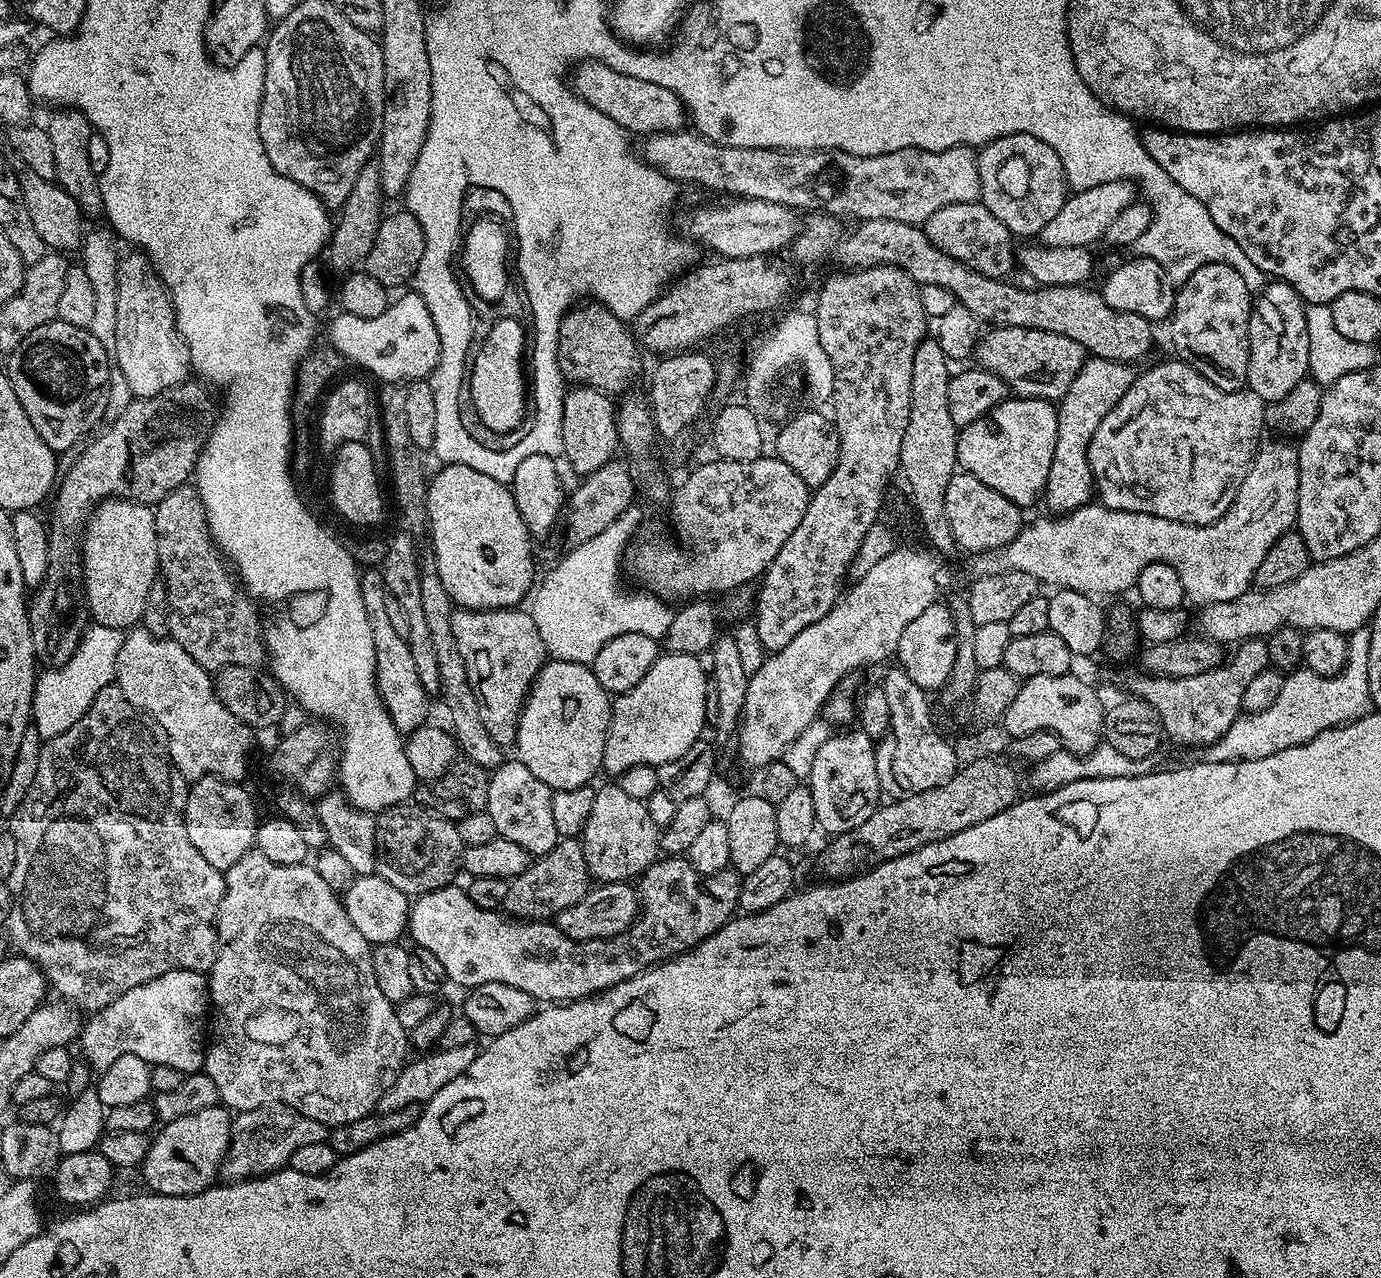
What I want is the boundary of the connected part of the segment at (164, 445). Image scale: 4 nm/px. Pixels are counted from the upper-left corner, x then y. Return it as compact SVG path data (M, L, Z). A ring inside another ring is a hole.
M192 383L167 388L160 396L134 398L130 406L107 425L109 428L69 466L68 473L65 476L63 473L51 501L52 520L48 524L50 566L40 587L31 593L26 608L36 658L41 665L66 663L90 624L78 533L93 507L102 500L113 498L127 498L138 504L155 506L170 494L170 490L189 483L195 473L206 436L203 431L200 433L204 416L196 412L201 385Z

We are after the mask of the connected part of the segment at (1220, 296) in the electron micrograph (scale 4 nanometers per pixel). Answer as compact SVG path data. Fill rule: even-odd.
M1207 264L1179 285L1176 306L1172 309L1172 348L1175 359L1189 364L1202 378L1214 382L1218 390L1241 391L1248 382L1248 323L1252 313L1253 293L1249 292L1242 274L1225 264Z

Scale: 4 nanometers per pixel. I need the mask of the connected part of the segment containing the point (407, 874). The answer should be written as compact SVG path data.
M415 802L385 808L376 821L375 875L396 886L409 898L449 887L462 864L462 845L455 823L436 810Z

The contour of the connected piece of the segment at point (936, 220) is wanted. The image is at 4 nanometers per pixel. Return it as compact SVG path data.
M971 200L944 206L942 210L934 210L922 227L930 242L938 246L942 254L950 254L950 258L978 270L978 274L999 280L1009 275L1007 272L1011 270L1012 264L1014 268L1012 232L1006 230L1006 226L1002 226L1002 222L998 222L998 218L994 218L994 214L990 214L990 210L986 210L982 203Z

